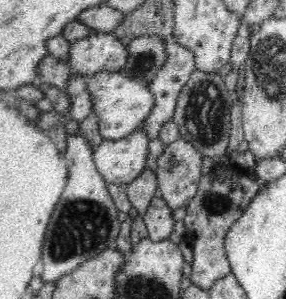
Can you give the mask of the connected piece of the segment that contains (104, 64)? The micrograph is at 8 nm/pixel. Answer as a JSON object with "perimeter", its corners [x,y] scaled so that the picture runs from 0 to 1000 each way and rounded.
{"perimeter":[[[318,100],[304,124],[252,140],[234,211],[255,244],[311,261],[339,241],[423,234],[448,184],[423,127],[395,107]]]}

